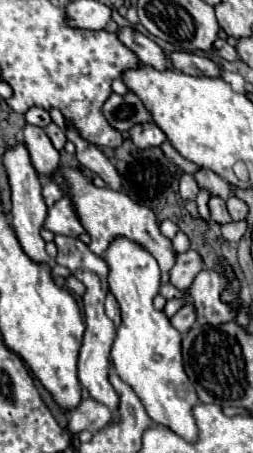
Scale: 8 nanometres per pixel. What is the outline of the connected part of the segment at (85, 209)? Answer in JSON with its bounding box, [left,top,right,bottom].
[51,165,175,283]

